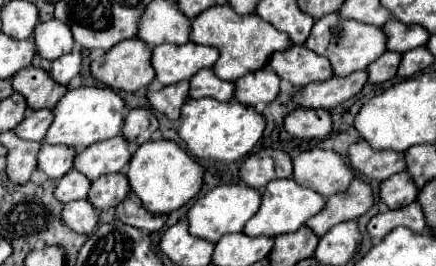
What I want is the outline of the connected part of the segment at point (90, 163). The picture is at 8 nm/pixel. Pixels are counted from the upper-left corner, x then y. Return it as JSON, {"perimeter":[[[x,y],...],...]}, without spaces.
{"perimeter":[[[115,137],[111,141],[99,141],[99,145],[91,145],[77,153],[75,169],[95,181],[101,175],[119,173],[131,159],[131,145],[125,137]]]}

